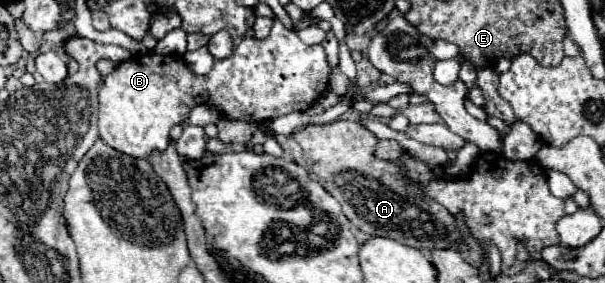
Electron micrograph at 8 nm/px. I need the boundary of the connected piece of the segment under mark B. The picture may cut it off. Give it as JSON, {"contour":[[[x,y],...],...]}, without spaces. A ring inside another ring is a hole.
{"contour":[[[274,19],[274,27],[266,39],[244,37],[230,57],[214,63],[208,75],[196,75],[190,71],[190,67],[184,63],[182,57],[166,59],[156,53],[138,55],[138,57],[132,57],[130,61],[118,63],[116,69],[106,77],[104,85],[100,87],[100,95],[98,95],[100,97],[100,113],[98,113],[100,139],[112,149],[126,153],[134,159],[148,159],[152,151],[164,151],[168,147],[170,129],[178,123],[184,123],[180,119],[190,117],[192,105],[216,107],[224,119],[250,121],[250,123],[272,121],[276,117],[282,117],[294,111],[306,111],[314,103],[314,99],[320,99],[320,95],[328,89],[330,71],[332,69],[324,57],[322,45],[302,43],[300,37],[292,29],[286,29],[278,19]]]}

